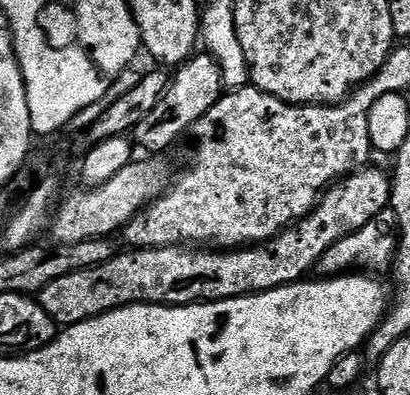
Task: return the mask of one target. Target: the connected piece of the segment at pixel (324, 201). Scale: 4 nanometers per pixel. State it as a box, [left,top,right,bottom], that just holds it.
[37,168,392,327]

